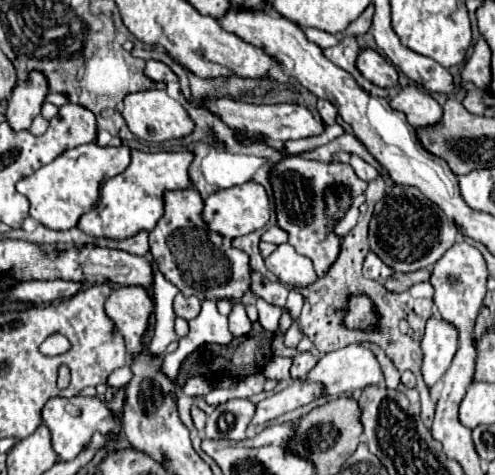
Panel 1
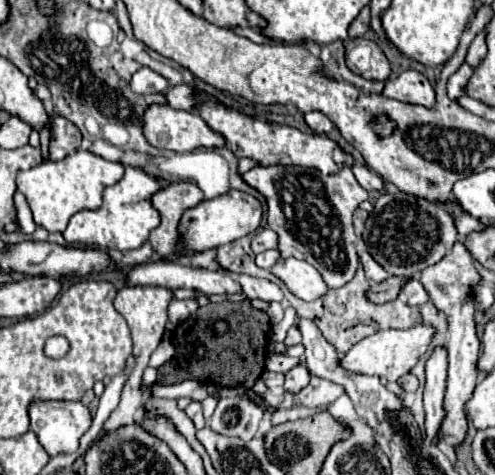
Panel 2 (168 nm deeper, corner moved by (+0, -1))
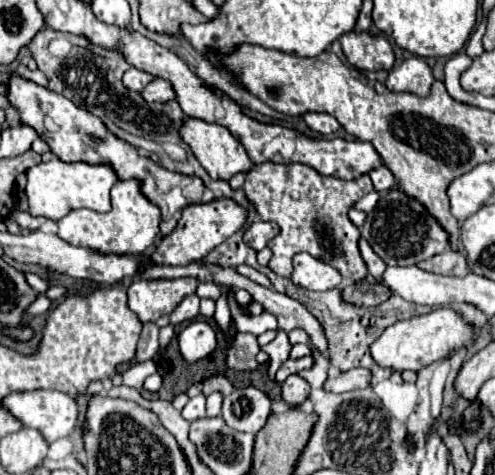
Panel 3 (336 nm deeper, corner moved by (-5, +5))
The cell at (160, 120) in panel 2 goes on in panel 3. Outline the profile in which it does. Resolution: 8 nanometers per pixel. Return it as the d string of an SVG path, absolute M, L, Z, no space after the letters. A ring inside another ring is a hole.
M187 118L185 126L181 128L181 138L191 146L193 154L197 156L197 160L201 162L201 166L207 170L207 174L213 180L225 180L229 182L235 174L243 172L247 174L253 168L253 162L249 160L243 144L231 136L231 132L219 124L209 124L197 118Z

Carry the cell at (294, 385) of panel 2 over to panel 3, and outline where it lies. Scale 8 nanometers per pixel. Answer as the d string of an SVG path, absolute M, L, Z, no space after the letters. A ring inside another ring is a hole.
M297 374L289 376L289 378L281 384L281 390L283 390L283 392L281 392L283 402L289 404L291 408L301 406L301 404L309 398L309 384L307 384L301 376L297 376Z

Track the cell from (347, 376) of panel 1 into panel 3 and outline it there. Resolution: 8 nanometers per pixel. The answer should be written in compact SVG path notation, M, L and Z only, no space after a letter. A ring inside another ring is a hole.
M439 308L435 312L413 316L409 320L399 320L393 326L389 326L373 344L371 344L371 356L379 366L389 366L393 370L413 370L419 372L421 368L449 358L449 354L465 348L475 338L475 328L459 316L459 312L451 308Z

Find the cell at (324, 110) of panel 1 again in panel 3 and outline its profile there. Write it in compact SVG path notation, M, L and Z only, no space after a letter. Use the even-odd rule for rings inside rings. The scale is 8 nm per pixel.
M307 112L303 120L313 132L319 132L323 136L329 136L339 130L339 122L331 114L325 114L325 112Z

